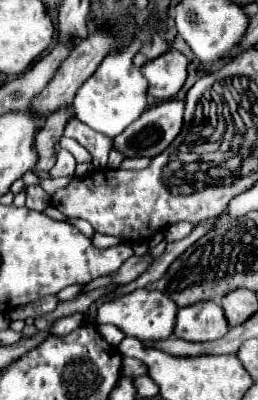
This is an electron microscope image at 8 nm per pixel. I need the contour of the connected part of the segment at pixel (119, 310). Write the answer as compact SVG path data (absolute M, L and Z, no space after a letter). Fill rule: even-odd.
M137 289L133 293L127 293L123 297L117 297L113 301L99 305L95 313L95 325L111 323L119 327L127 337L137 337L141 341L163 341L163 339L169 339L169 335L173 333L175 315L177 315L177 305L167 295L157 291Z

